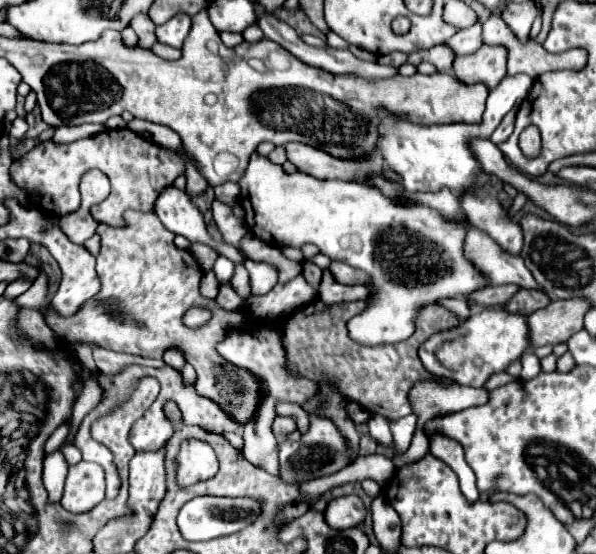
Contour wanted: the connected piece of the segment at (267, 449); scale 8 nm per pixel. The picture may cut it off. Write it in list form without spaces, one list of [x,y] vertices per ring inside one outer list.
[[[263,400],[263,408],[259,408],[245,424],[243,424],[243,440],[245,440],[245,458],[265,472],[279,474],[279,448],[275,444],[275,436],[271,430],[275,418],[275,400]]]

